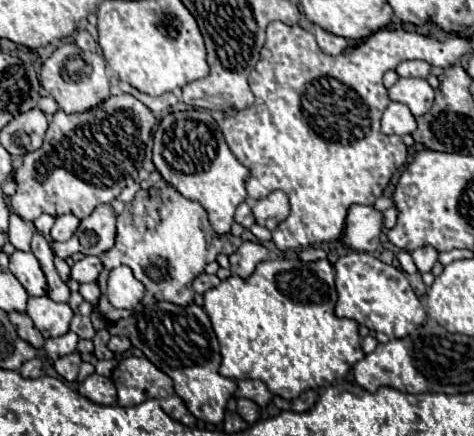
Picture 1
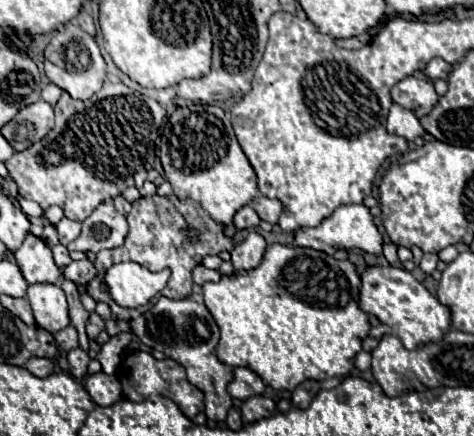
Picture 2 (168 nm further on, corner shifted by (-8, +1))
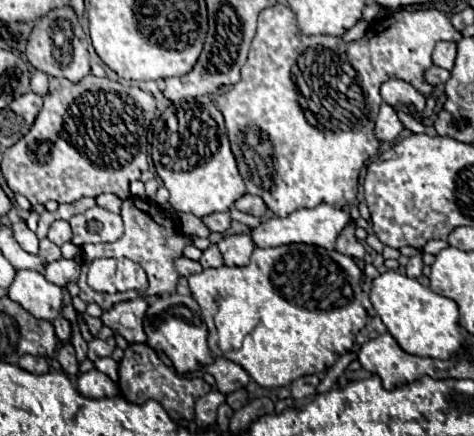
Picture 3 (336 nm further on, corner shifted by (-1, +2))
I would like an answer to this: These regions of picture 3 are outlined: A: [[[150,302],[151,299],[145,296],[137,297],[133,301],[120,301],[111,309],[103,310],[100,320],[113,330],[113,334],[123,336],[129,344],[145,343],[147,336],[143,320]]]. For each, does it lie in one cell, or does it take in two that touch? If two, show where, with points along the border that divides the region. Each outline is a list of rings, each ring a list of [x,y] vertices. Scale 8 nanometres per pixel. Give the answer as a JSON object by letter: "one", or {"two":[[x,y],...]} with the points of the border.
{"A":"one"}

